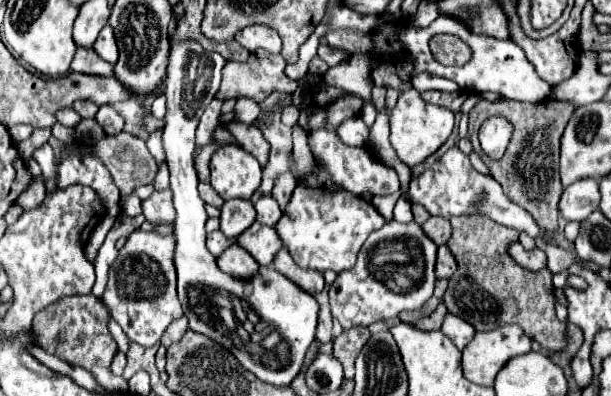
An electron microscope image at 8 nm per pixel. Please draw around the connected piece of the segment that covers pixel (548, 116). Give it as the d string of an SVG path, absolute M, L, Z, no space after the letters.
M501 98L497 102L481 100L469 112L469 138L471 138L475 152L481 150L477 132L479 132L479 126L487 118L501 114L503 118L511 120L513 136L507 146L507 152L499 160L487 158L483 154L483 162L491 170L491 176L503 186L505 196L515 200L515 204L519 204L527 212L531 212L531 216L535 216L537 224L543 228L545 234L553 234L557 230L557 218L559 218L557 202L563 192L563 186L559 180L559 140L561 140L561 134L569 122L573 110L575 110L575 106L571 102L563 102L563 100L547 98L539 104L527 104L527 102Z

